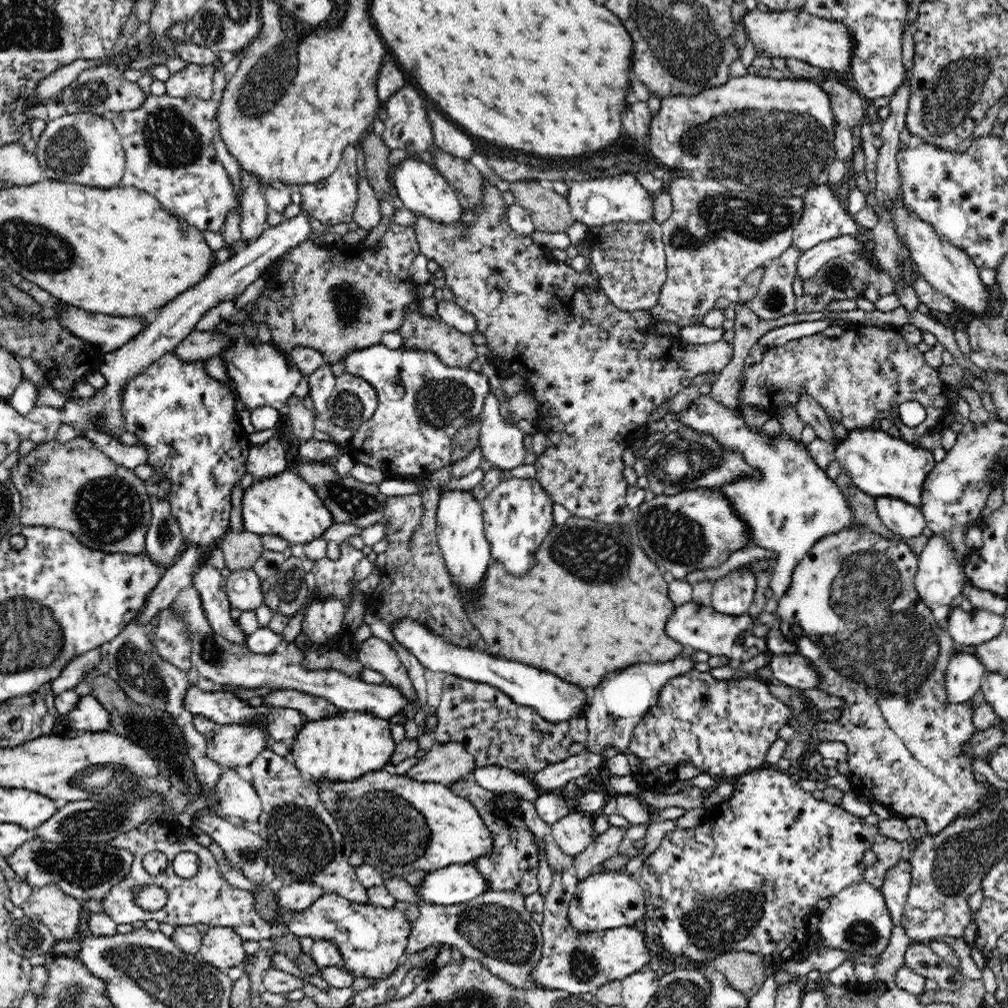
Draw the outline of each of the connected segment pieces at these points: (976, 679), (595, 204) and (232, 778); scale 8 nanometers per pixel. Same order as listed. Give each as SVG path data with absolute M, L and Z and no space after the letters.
M955 652L945 672L945 688L948 703L969 702L981 688L986 669L974 653Z
M618 174L604 176L599 180L585 179L568 182L570 190L566 196L575 221L590 227L603 226L612 222L648 223L654 219L654 194L648 192L636 179L636 175Z
M224 769L214 792L218 798L218 804L214 804L212 808L197 810L192 815L190 828L195 826L195 820L202 813L216 815L223 819L230 818L240 824L245 821L258 822L261 815L261 800L253 783L242 779L236 770Z

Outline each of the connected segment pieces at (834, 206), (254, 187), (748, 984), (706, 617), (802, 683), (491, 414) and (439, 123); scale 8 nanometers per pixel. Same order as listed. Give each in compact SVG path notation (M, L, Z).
M830 185L816 186L802 194L804 215L801 222L793 227L792 244L802 253L804 250L837 236L858 235L862 227L842 208L834 197Z
M241 170L240 175L242 175L241 240L250 242L271 227L267 222L269 209L260 180L246 170Z
M747 950L724 952L713 960L713 967L726 977L728 984L744 993L744 997L754 996L766 978L768 964Z
M693 600L675 608L674 614L667 623L667 636L686 648L687 651L707 652L711 656L729 657L740 634L751 630L759 634L760 628L749 613L732 616L716 612L711 605L704 606Z
M771 654L770 668L776 680L788 687L807 690L821 684L820 675L811 661L800 654Z
M493 393L484 398L480 419L479 449L482 456L494 467L504 471L524 464L528 452L522 439L524 427L511 426L500 414L498 399Z
M431 106L428 110L428 119L432 123L435 146L455 158L470 159L476 148L467 132L441 115L441 112Z

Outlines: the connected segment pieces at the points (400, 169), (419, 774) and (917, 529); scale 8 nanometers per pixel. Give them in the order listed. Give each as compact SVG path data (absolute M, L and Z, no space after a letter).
M407 159L393 171L395 191L404 207L414 215L420 215L442 225L460 223L463 218L463 202L459 195L449 185L447 180L436 168L430 167L426 162Z
M436 741L405 777L448 786L462 777L470 776L475 768L474 757L468 754L461 742L440 744Z
M892 496L876 498L876 510L890 532L901 538L916 538L926 528L926 519L921 510Z

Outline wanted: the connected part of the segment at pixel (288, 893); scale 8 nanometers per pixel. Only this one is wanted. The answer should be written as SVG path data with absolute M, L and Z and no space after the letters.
M293 882L278 890L279 903L288 912L307 910L325 892L319 884L309 882Z

